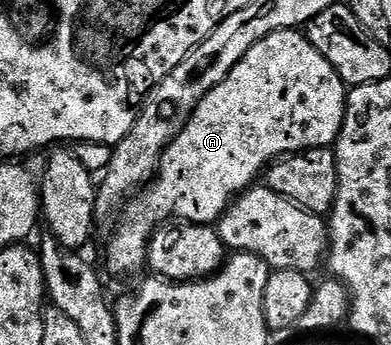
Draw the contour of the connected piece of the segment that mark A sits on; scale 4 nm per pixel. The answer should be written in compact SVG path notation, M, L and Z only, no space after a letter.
M300 30L276 31L263 37L263 41L256 43L241 58L239 65L235 65L235 69L199 101L187 125L183 125L171 145L161 153L156 175L120 208L121 220L105 247L105 263L110 273L129 275L144 263L146 266L149 238L158 227L170 221L216 224L234 199L258 182L257 174L260 171L262 174L269 164L312 147L333 147L343 125L346 98L347 85L339 73L331 69L323 53L319 53Z

